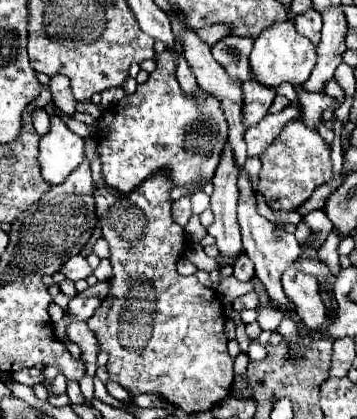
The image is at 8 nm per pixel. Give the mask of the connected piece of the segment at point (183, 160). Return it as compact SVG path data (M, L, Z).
M171 51L161 53L155 57L155 63L157 67L149 75L147 83L137 85L137 91L133 95L125 95L115 107L103 111L99 119L97 139L99 139L99 157L101 157L101 177L105 185L117 189L119 193L133 191L155 173L167 173L173 185L177 187L203 189L207 183L211 183L213 169L217 169L221 151L225 149L225 143L229 139L229 127L225 123L225 115L217 99L209 95L209 91L205 91L203 87L197 87L201 91L201 103L193 103L189 101L185 91L181 91L175 77L175 53Z

